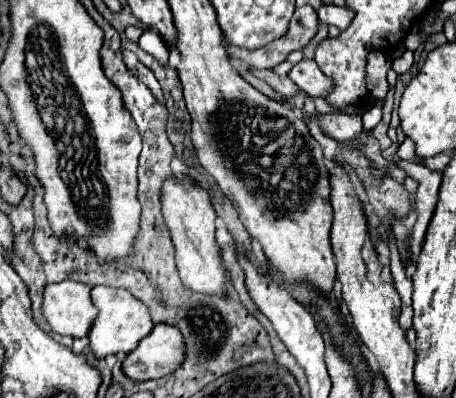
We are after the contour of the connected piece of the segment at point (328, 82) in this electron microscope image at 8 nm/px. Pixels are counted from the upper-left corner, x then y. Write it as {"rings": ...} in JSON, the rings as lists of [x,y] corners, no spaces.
{"rings":[[[300,61],[292,67],[292,71],[288,73],[288,77],[310,97],[310,99],[316,99],[316,97],[326,97],[332,89],[334,89],[334,81],[330,77],[326,77],[316,61]]]}

